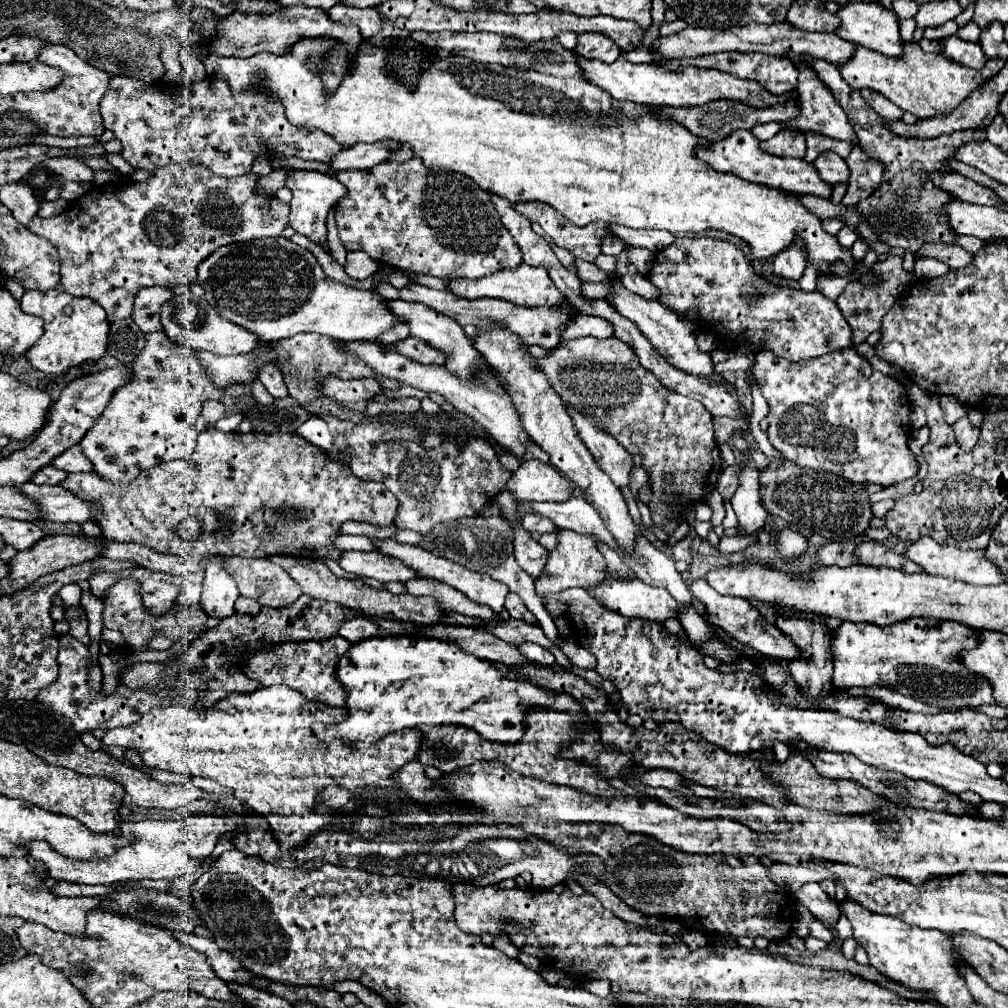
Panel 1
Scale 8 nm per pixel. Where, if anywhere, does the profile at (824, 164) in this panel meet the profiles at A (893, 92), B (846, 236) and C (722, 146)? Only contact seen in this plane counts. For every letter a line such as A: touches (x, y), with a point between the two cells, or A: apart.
A: apart
B: apart
C: touches (820, 177)

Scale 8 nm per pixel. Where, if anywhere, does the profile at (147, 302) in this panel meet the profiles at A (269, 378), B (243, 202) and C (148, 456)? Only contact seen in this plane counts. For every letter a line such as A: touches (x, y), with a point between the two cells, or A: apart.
A: apart
B: touches (148, 286)
C: touches (154, 331)

